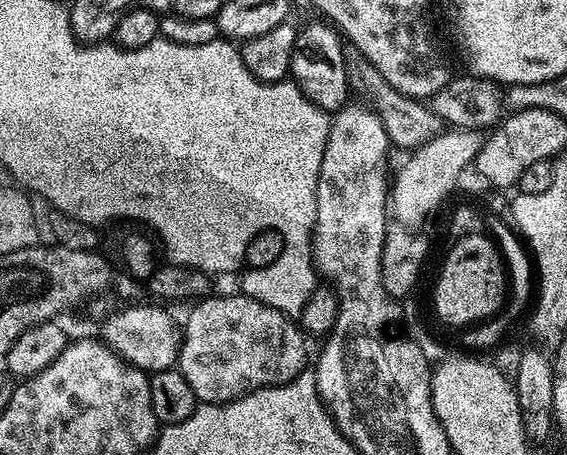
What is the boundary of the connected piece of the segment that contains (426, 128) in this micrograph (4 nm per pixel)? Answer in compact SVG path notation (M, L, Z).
M351 55L347 58L347 72L349 74L349 85L352 90L355 89L365 97L372 97L373 108L381 119L381 123L387 132L387 140L392 146L406 151L420 149L425 143L437 139L439 135L445 132L445 123L433 110L430 104L422 100L406 97L401 91L397 91L373 67L368 61L358 55Z

